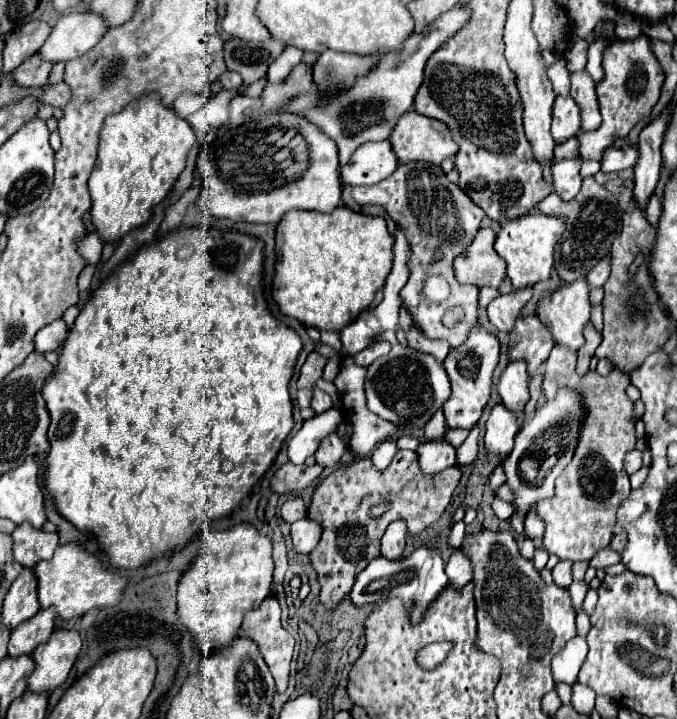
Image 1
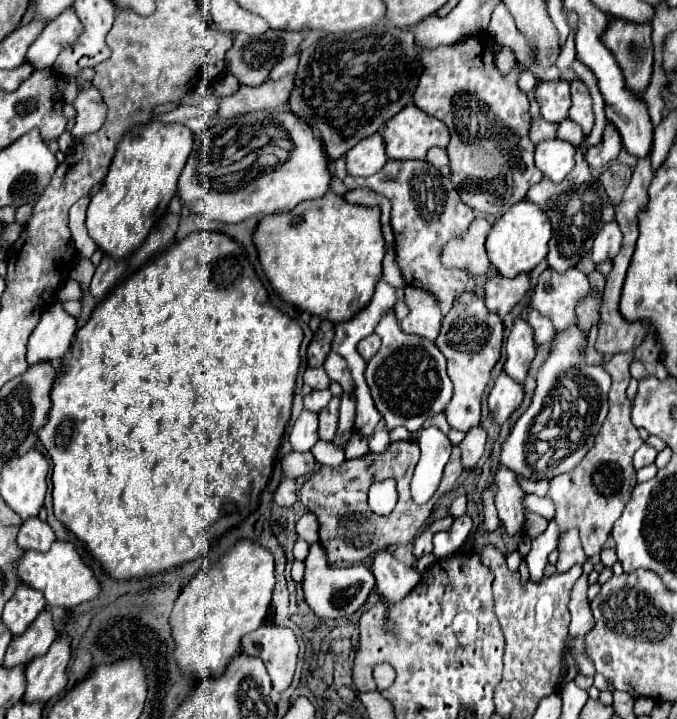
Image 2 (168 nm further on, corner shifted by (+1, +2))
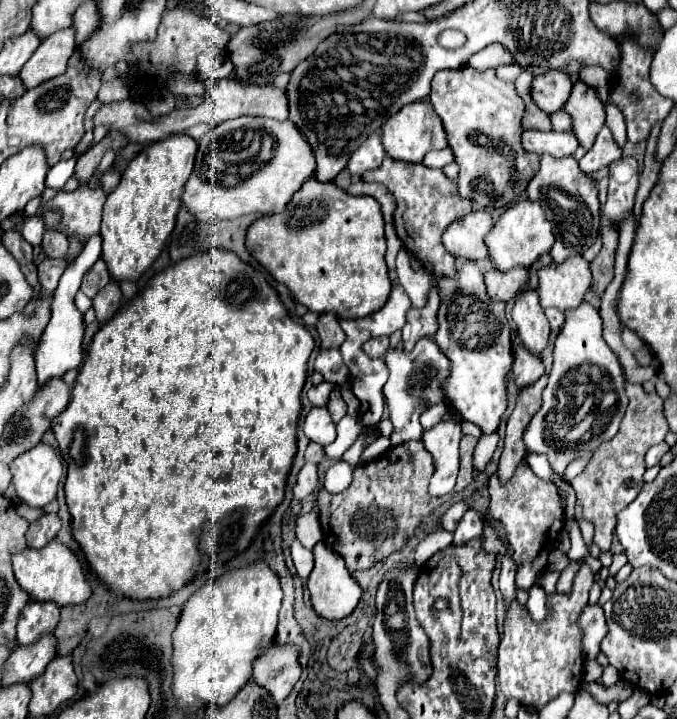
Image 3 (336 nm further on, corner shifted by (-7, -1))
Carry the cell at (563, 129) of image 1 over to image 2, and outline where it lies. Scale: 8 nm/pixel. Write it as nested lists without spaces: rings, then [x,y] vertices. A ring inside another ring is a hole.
[[[543,81],[537,87],[535,95],[537,95],[537,103],[541,105],[541,117],[545,121],[561,123],[561,119],[567,119],[567,113],[571,107],[567,81]]]

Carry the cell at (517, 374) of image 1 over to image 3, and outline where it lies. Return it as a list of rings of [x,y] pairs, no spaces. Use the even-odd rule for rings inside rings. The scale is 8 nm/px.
[[[525,290],[513,304],[511,318],[517,324],[521,344],[533,354],[541,356],[549,340],[549,320],[539,304],[539,294],[535,290]]]

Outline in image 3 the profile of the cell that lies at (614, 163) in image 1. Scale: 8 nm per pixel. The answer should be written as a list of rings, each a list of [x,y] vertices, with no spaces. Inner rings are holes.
[[[603,126],[603,130],[599,132],[593,148],[579,160],[579,168],[585,172],[585,174],[591,174],[603,166],[609,166],[611,162],[619,160],[621,158],[621,148],[615,144],[613,140],[613,134],[607,126]]]

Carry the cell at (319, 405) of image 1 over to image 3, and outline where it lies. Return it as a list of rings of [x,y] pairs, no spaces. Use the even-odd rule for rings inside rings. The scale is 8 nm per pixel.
[[[321,382],[319,386],[313,386],[307,394],[309,394],[309,400],[313,406],[325,406],[327,400],[329,400],[329,394],[331,394],[331,388],[333,384],[331,382]]]

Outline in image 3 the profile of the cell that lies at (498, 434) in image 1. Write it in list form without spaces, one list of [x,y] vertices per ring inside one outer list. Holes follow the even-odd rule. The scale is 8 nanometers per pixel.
[[[525,346],[515,348],[515,362],[513,362],[513,376],[519,388],[535,382],[543,374],[543,362],[537,358],[537,354],[529,354]]]

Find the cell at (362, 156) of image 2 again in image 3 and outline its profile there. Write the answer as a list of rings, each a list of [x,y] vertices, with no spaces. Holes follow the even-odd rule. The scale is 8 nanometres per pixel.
[[[371,134],[349,158],[347,162],[347,170],[349,174],[363,174],[365,170],[373,170],[381,164],[381,160],[385,158],[385,150],[381,146],[381,136],[379,134]]]

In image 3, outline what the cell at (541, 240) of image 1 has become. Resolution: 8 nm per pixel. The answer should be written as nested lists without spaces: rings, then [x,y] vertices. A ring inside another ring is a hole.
[[[521,200],[515,206],[507,208],[501,218],[495,222],[491,232],[485,236],[485,244],[489,248],[489,256],[495,262],[495,266],[505,272],[513,266],[523,266],[529,268],[539,256],[551,250],[555,238],[553,238],[553,228],[541,208],[539,202],[531,200]]]

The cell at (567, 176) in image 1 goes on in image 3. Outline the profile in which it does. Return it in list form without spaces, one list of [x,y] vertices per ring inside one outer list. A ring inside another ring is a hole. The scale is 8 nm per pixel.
[[[523,128],[521,144],[527,152],[537,152],[537,154],[547,152],[555,158],[569,156],[579,146],[573,132],[555,132],[555,130],[541,132],[541,130],[535,130],[535,128]]]

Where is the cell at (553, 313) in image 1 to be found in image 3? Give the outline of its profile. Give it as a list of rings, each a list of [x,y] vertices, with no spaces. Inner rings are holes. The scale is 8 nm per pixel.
[[[583,256],[565,258],[561,264],[547,264],[539,270],[539,296],[541,306],[555,306],[559,310],[575,308],[583,302],[587,288],[591,286],[589,262]]]

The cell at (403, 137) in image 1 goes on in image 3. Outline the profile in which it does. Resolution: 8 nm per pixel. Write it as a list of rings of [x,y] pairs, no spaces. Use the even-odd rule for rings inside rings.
[[[425,98],[421,102],[411,102],[409,106],[403,106],[397,114],[393,114],[393,118],[385,120],[385,126],[381,126],[381,144],[387,156],[391,156],[393,160],[421,162],[429,150],[447,148],[447,134],[429,98]]]

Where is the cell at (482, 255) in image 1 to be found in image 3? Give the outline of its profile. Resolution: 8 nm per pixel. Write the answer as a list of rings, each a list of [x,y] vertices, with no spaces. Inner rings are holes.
[[[473,210],[445,230],[443,244],[453,256],[465,260],[483,260],[487,258],[487,246],[483,238],[491,228],[493,228],[491,214],[485,210]]]

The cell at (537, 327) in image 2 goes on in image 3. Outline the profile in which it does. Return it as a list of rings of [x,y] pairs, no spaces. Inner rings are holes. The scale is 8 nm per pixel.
[[[549,308],[549,310],[545,310],[545,314],[547,314],[549,322],[551,322],[551,330],[559,330],[559,328],[563,326],[563,322],[565,322],[565,314],[563,314],[561,310],[557,310],[557,308]]]

